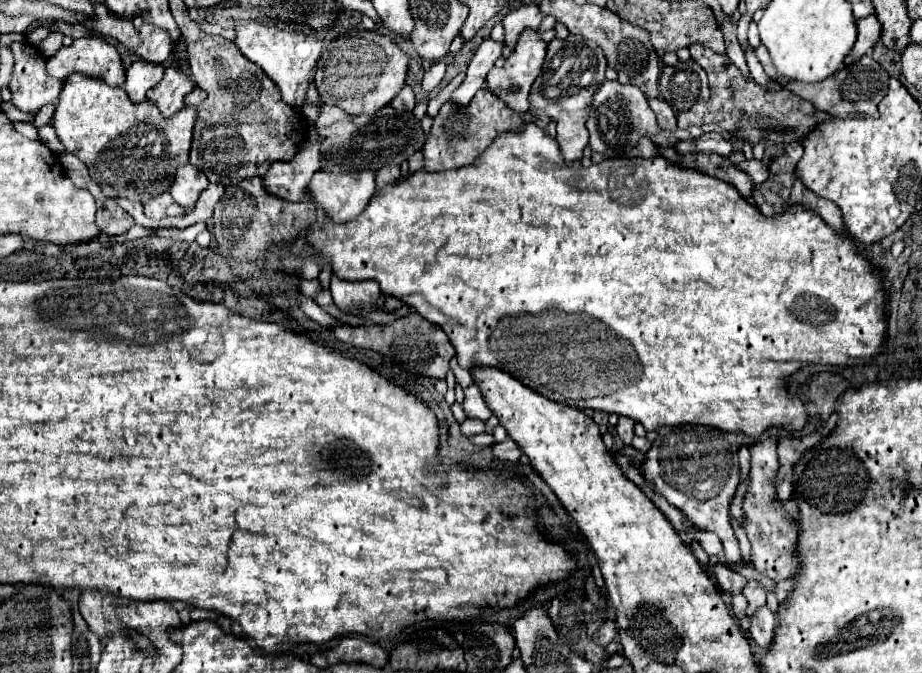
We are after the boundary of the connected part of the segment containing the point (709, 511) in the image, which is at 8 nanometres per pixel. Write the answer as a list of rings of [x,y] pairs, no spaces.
[[[708,426],[660,428],[642,464],[642,476],[654,484],[656,494],[682,510],[698,530],[720,536],[728,566],[734,568],[742,562],[740,546],[730,526],[730,500],[740,484],[736,434]]]

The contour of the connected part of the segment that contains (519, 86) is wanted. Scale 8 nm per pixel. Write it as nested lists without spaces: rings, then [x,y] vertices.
[[[526,28],[514,48],[514,52],[510,54],[510,58],[506,60],[504,68],[492,68],[488,72],[488,78],[486,78],[486,84],[490,88],[490,92],[496,92],[498,98],[502,98],[510,108],[518,110],[518,112],[526,112],[528,106],[530,106],[530,100],[528,100],[528,94],[530,94],[530,88],[534,84],[534,78],[540,74],[542,70],[542,64],[544,64],[544,56],[546,56],[546,42],[540,38],[540,32],[538,30],[532,30],[532,28]]]

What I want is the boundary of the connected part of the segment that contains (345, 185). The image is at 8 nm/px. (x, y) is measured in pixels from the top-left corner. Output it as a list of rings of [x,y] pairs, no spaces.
[[[320,170],[314,174],[308,190],[312,192],[312,200],[322,204],[334,222],[346,222],[356,218],[374,196],[374,178],[374,170],[360,170],[350,174],[332,174]]]

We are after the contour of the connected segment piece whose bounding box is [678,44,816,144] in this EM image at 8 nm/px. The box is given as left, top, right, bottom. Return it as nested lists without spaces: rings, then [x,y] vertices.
[[[694,44],[688,50],[692,54],[692,60],[698,62],[706,70],[708,80],[710,80],[712,98],[710,98],[710,102],[692,106],[686,112],[678,112],[678,128],[688,130],[690,126],[702,126],[702,124],[714,122],[714,124],[720,124],[730,134],[736,132],[750,144],[756,144],[762,138],[776,142],[776,144],[790,144],[790,142],[802,142],[806,138],[806,134],[810,132],[810,128],[816,126],[814,106],[810,106],[810,102],[798,98],[796,94],[790,94],[790,90],[778,86],[776,82],[772,82],[770,88],[762,88],[754,80],[746,80],[726,54],[716,54],[712,50],[706,50],[700,44]]]

